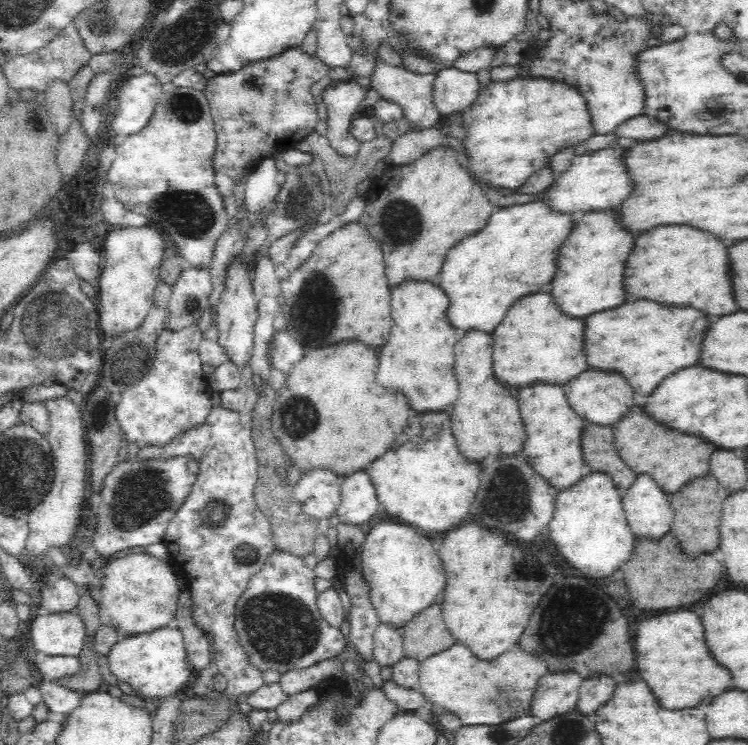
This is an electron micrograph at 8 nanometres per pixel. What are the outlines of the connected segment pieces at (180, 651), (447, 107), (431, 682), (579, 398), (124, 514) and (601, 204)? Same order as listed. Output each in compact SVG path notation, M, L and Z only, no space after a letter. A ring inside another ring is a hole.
M164 627L150 634L138 634L117 642L108 654L108 668L111 678L130 686L138 698L151 698L157 701L178 693L190 683L192 675L186 667L183 636L177 628Z
M458 68L440 70L436 78L434 102L442 115L469 107L480 94L479 73L463 72Z
M456 643L452 648L419 664L419 683L422 694L434 704L436 711L453 714L461 726L498 726L529 714L532 695L546 672L548 670L543 662L524 654L519 648L516 650L516 647L504 652L494 662L482 662L472 656L470 649Z
M586 370L574 381L562 387L566 401L582 422L590 422L596 426L614 426L634 408L634 394L632 388L616 374L601 374L595 370Z
M181 457L168 461L118 462L104 480L99 494L96 532L90 539L99 556L112 556L130 548L146 548L161 542L164 530L190 492L197 471L195 461Z
M606 148L606 150L577 154L572 158L570 166L557 173L546 190L540 191L537 202L543 204L552 214L558 216L563 214L563 216L574 218L588 213L614 209L626 198L629 190L625 170L618 162L621 150L622 148Z

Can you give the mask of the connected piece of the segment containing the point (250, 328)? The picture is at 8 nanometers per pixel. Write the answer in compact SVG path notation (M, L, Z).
M234 260L234 263L228 266L225 291L219 296L214 320L217 326L217 341L226 354L227 361L242 370L249 368L252 362L256 324L260 318L258 299L254 294L251 279L252 273L241 262Z

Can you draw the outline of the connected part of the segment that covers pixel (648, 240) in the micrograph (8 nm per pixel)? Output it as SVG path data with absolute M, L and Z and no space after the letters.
M664 226L634 238L622 274L622 288L624 294L634 300L648 300L670 310L688 306L706 316L718 316L732 308L726 268L726 246L686 226Z

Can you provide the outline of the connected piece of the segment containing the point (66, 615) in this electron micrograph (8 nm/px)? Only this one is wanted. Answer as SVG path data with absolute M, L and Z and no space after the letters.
M38 611L30 622L32 647L48 656L77 656L83 636L83 622L74 611Z

